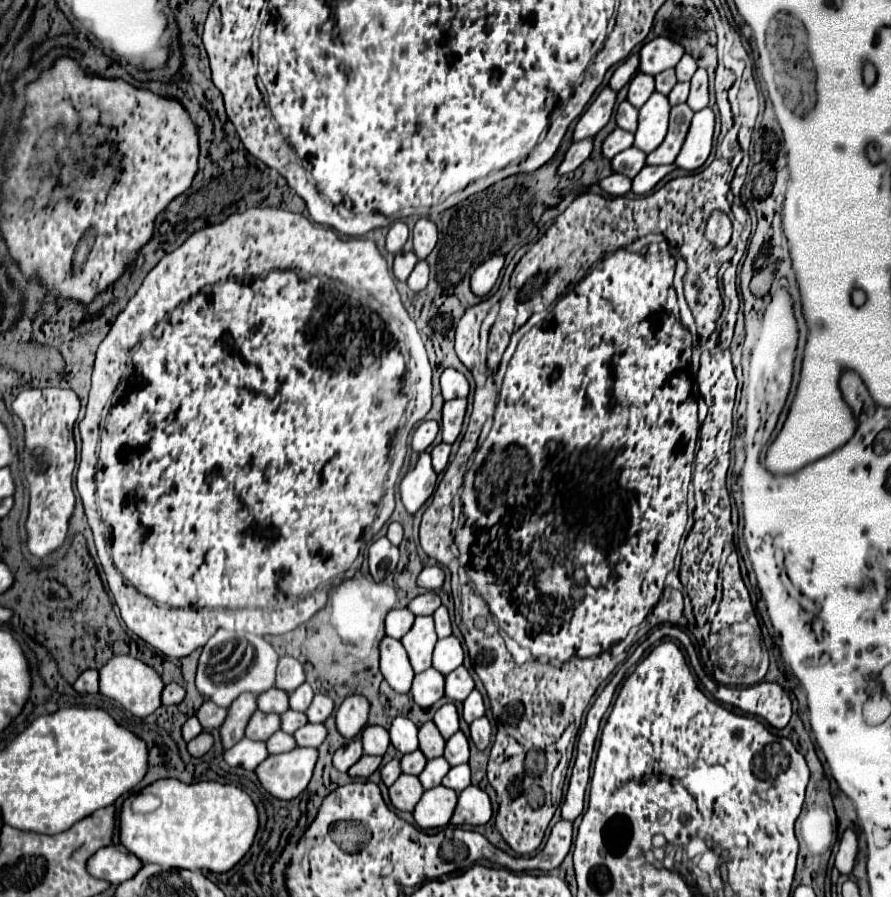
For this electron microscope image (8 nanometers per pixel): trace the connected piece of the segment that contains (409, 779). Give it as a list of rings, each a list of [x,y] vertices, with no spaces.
[[[401,775],[391,787],[389,787],[389,799],[393,807],[399,811],[413,811],[417,801],[423,795],[423,787],[417,777],[413,775]]]

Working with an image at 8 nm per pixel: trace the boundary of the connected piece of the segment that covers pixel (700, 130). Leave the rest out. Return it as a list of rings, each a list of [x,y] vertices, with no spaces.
[[[709,107],[703,109],[701,113],[693,115],[685,143],[675,159],[677,167],[681,167],[685,171],[695,171],[707,161],[707,157],[711,153],[713,127],[715,127],[715,115]]]

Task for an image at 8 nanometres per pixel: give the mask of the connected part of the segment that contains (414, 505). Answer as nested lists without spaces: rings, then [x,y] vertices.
[[[419,453],[419,459],[413,469],[405,473],[405,477],[399,481],[399,493],[405,509],[413,515],[435,491],[437,473],[431,467],[431,455]]]

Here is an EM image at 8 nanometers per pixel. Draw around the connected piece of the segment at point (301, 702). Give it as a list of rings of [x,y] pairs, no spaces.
[[[303,683],[293,693],[289,693],[289,709],[305,711],[305,707],[309,707],[311,699],[313,699],[313,691],[307,683]]]

